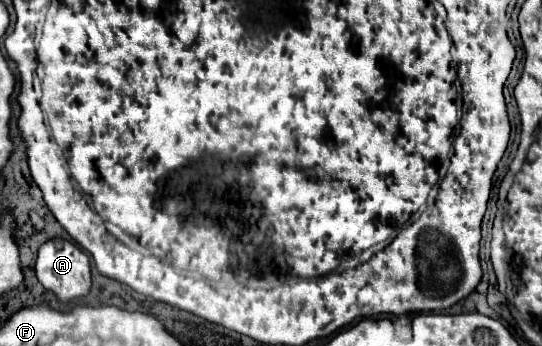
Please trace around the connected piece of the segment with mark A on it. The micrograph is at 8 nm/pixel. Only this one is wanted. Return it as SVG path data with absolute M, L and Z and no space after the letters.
M52 238L46 244L42 244L42 248L38 250L34 268L36 268L36 276L40 284L46 290L52 290L62 302L70 302L80 296L86 296L90 290L90 260L78 246L74 246L68 240Z

